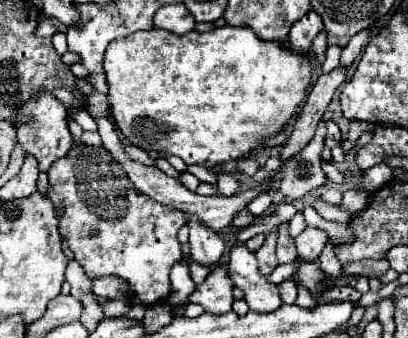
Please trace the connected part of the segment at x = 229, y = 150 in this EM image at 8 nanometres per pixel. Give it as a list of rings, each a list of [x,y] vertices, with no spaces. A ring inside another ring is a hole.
[[[226,25],[208,33],[192,31],[182,37],[150,29],[112,41],[106,49],[104,71],[110,87],[112,117],[136,147],[166,151],[180,157],[186,165],[212,167],[250,155],[288,125],[308,95],[312,59],[308,53],[296,53],[280,45],[280,41],[260,41],[250,27]]]

